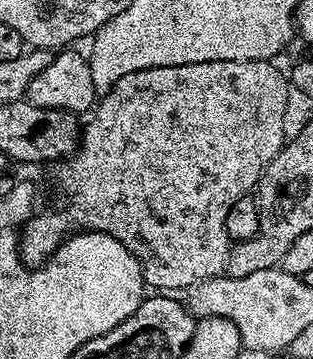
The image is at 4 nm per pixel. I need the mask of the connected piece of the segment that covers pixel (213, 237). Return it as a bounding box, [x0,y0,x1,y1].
[18,60,292,290]

